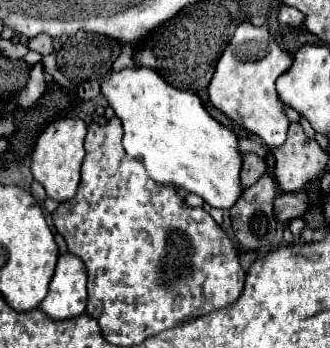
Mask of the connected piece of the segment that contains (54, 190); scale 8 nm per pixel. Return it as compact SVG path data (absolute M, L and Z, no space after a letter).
M66 117L50 123L38 137L32 153L32 175L46 189L46 195L58 203L76 195L80 183L80 165L84 159L84 135L86 123L80 117Z

